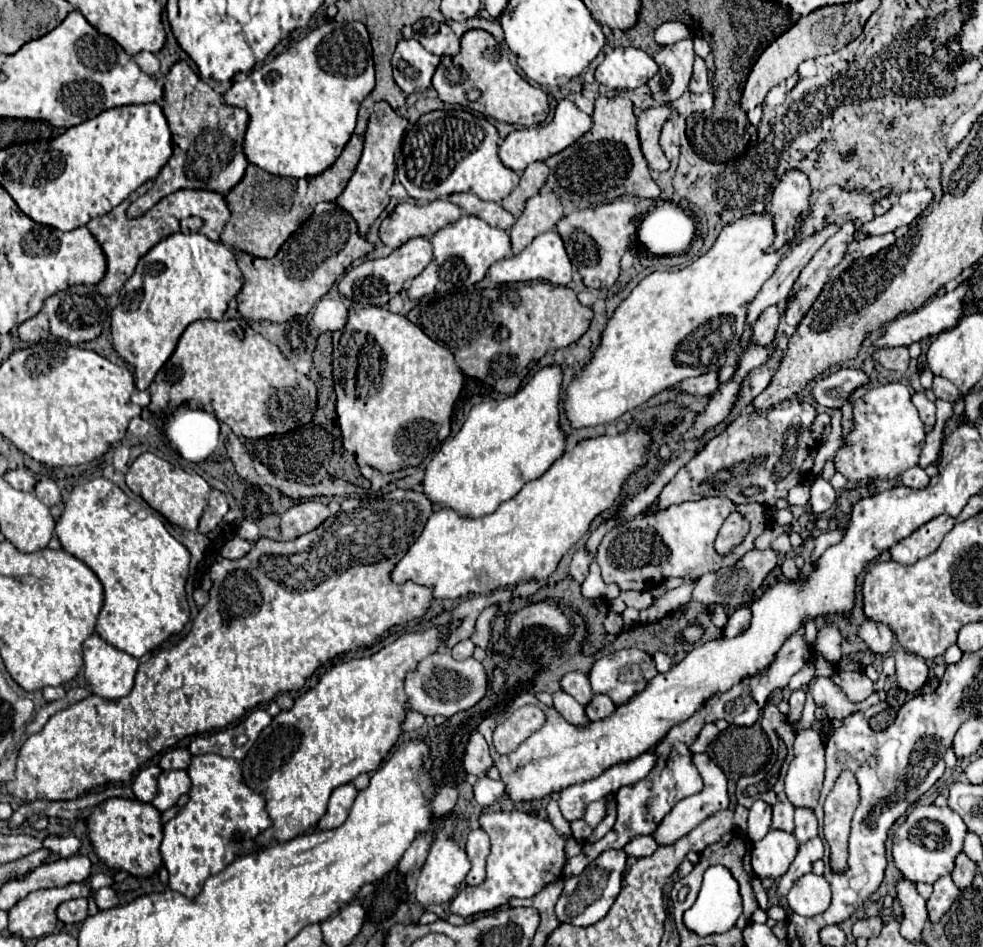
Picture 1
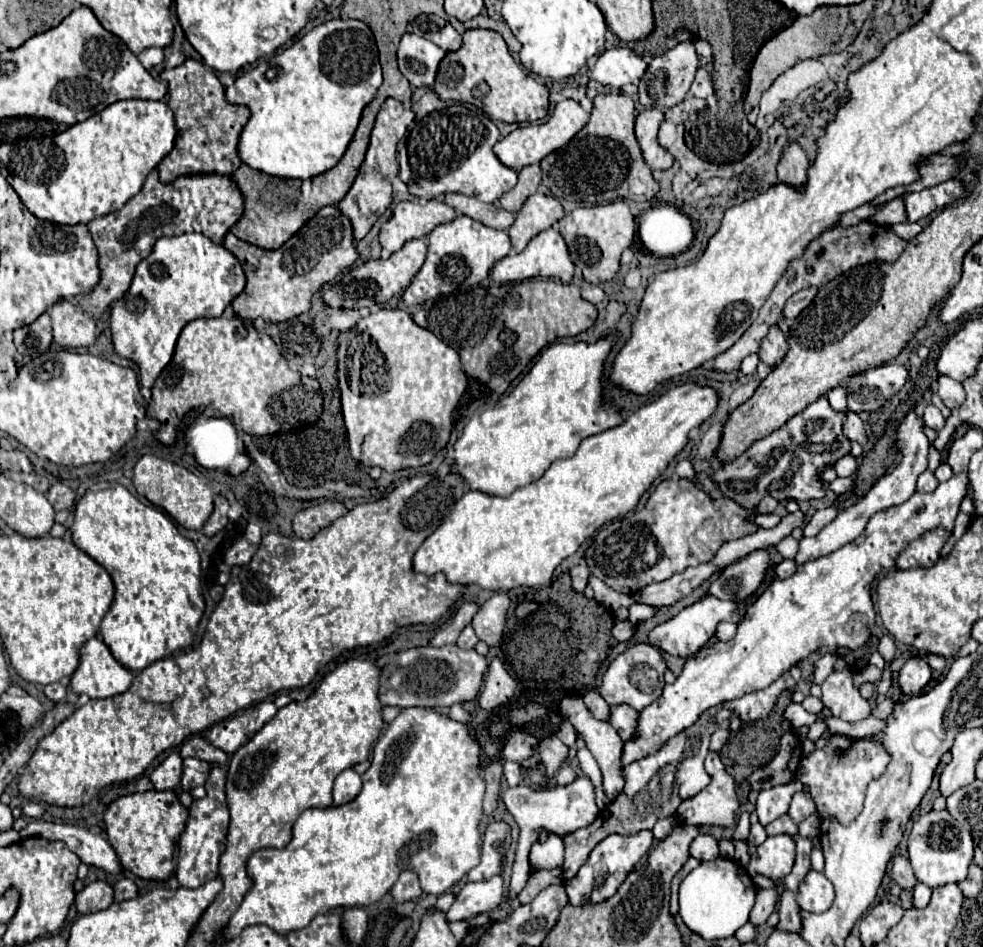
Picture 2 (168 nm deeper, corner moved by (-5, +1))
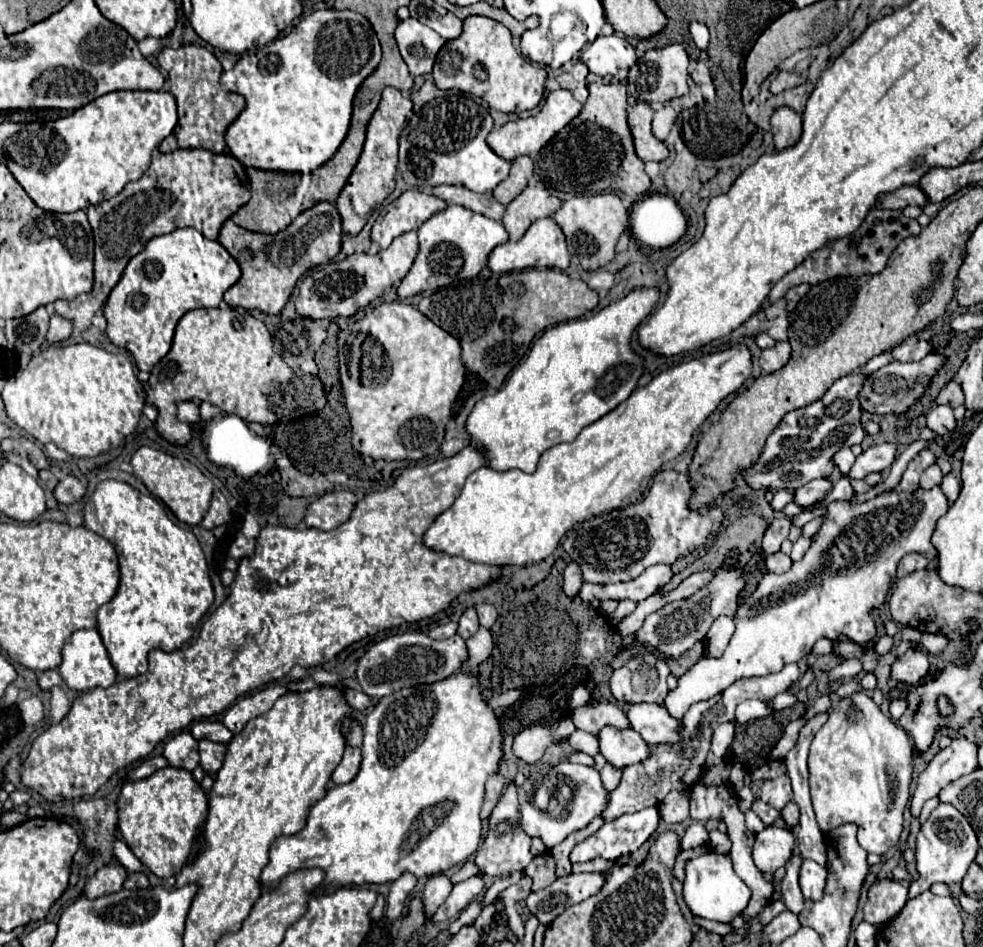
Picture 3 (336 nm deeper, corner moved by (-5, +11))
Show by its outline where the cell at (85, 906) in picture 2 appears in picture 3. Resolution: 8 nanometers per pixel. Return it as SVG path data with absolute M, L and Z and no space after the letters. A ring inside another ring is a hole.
M105 865L101 867L85 885L85 895L89 899L97 899L109 893L117 893L123 889L127 877L127 869L123 865Z

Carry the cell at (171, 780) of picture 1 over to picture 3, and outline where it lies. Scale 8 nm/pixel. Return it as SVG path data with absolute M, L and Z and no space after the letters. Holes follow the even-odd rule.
M201 741L199 743L199 755L201 755L201 767L213 775L221 769L223 765L223 757L225 757L225 751L227 751L227 743L221 745L221 743L215 743L215 741Z

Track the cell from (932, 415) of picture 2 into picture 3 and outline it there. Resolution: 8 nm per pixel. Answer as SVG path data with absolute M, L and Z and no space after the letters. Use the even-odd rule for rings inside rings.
M937 405L929 415L927 415L927 427L935 431L937 435L949 435L955 431L955 417L953 409L949 405Z

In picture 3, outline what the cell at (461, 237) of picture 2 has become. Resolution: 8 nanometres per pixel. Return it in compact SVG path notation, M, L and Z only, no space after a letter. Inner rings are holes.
M447 205L447 209L429 217L417 229L417 235L419 235L419 253L415 257L413 267L397 287L397 297L401 301L429 289L451 285L453 279L475 277L487 265L489 253L497 245L507 241L507 231L501 221L473 213L461 205Z

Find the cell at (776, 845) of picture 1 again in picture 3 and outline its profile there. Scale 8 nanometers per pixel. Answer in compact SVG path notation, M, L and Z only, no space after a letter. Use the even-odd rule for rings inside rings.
M765 827L761 833L755 835L753 861L761 873L775 873L791 859L793 847L795 837L789 829Z

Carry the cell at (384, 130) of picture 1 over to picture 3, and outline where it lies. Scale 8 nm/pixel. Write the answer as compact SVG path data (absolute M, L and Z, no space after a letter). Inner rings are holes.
M385 87L381 103L373 113L371 121L367 123L367 139L365 139L363 153L335 203L341 213L343 233L357 235L365 227L371 211L379 207L385 201L385 197L393 193L398 164L399 133L407 124L407 115L414 115L412 101L405 99L401 91L393 87Z

